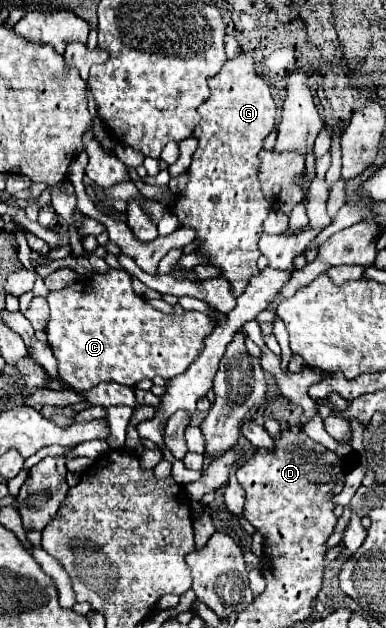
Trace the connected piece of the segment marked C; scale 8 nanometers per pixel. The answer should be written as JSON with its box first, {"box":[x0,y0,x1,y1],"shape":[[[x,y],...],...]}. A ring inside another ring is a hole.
{"box":[45,270,213,392],"shape":[[[109,270],[105,274],[93,274],[91,278],[87,280],[77,280],[75,284],[63,288],[63,290],[57,290],[57,292],[49,292],[47,296],[47,302],[51,306],[51,318],[49,318],[49,324],[45,328],[47,332],[47,338],[49,338],[49,346],[53,350],[53,356],[57,358],[57,364],[59,364],[59,374],[63,378],[63,382],[67,382],[71,388],[75,388],[77,392],[87,392],[91,390],[93,386],[97,386],[99,382],[119,382],[119,384],[125,384],[125,386],[135,386],[137,382],[141,382],[143,378],[155,378],[155,376],[163,376],[165,380],[171,380],[175,378],[177,374],[183,374],[183,368],[187,368],[197,356],[199,352],[203,350],[205,346],[205,338],[211,334],[213,326],[211,326],[211,318],[203,312],[185,312],[185,314],[175,314],[175,316],[169,316],[169,314],[163,314],[155,308],[149,306],[147,300],[143,300],[141,296],[137,296],[131,288],[131,276],[129,272],[125,270]]]}

